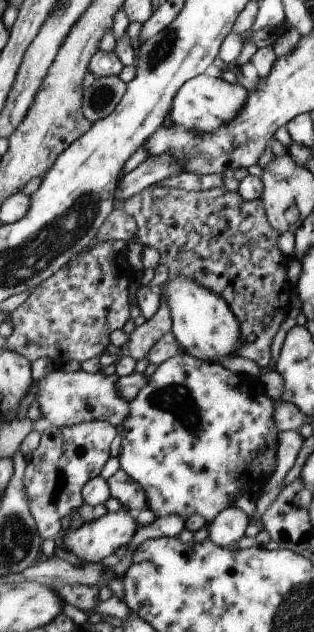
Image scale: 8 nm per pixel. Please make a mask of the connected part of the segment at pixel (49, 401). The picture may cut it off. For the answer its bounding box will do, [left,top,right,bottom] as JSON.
[32,368,131,428]

